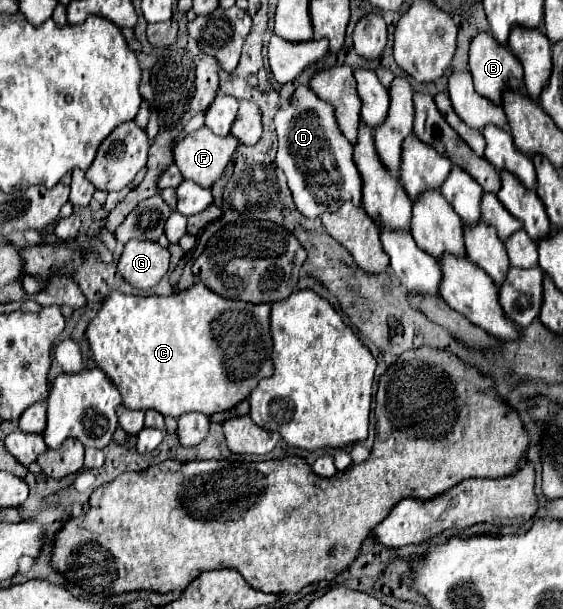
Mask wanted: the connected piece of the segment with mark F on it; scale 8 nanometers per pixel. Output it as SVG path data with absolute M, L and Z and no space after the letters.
M207 126L185 136L173 148L175 166L185 180L193 180L203 188L211 188L223 174L239 140L233 136L217 136Z

